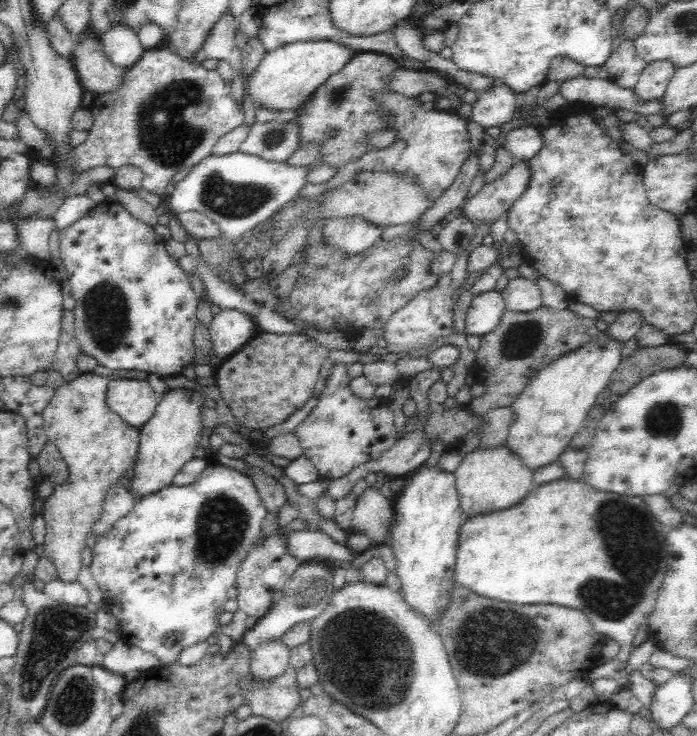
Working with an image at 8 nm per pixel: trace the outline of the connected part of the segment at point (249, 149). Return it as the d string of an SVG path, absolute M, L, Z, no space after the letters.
M292 118L286 123L254 123L237 150L268 162L285 162L297 149L298 131Z

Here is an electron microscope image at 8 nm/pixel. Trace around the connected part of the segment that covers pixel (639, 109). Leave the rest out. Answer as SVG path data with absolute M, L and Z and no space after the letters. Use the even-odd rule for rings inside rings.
M583 74L564 81L560 86L564 97L571 102L592 103L596 107L628 111L637 114L641 120L649 116L665 116L663 98L643 102L637 98L634 89L614 84L609 79L587 78Z

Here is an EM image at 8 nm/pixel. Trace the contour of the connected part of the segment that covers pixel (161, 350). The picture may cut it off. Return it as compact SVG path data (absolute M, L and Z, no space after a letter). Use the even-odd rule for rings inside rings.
M101 202L97 204L86 216L79 218L70 226L60 230L60 249L57 253L62 258L65 266L68 282L72 296L75 300L75 339L79 344L83 354L88 354L96 359L96 362L108 370L136 370L146 373L156 373L166 376L175 376L182 373L183 368L192 363L195 348L193 345L194 330L198 319L196 319L196 309L198 300L192 291L188 274L182 271L178 261L168 255L165 248L165 241L162 239L152 225L144 224L136 220L120 202Z

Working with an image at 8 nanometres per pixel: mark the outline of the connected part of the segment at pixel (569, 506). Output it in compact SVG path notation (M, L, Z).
M560 478L559 480L554 480L554 482L534 486L533 490L530 490L530 493L522 499L522 502L518 502L516 506L510 506L510 508L504 508L504 510L486 512L486 514L476 514L476 516L470 516L470 518L465 519L456 541L456 558L453 566L454 581L457 586L468 588L472 592L476 592L478 596L486 596L486 598L500 600L500 602L510 602L510 604L556 604L581 610L590 619L596 632L614 639L620 645L620 652L618 652L617 656L608 662L596 665L586 676L587 680L595 681L598 678L612 678L619 682L621 688L626 688L628 687L628 676L625 674L625 666L629 652L633 649L632 639L636 636L636 632L640 630L640 626L647 624L648 617L652 614L655 607L656 597L663 586L668 568L667 565L671 556L668 550L668 543L666 542L668 530L670 529L664 527L656 520L654 514L646 506L646 501L642 500L642 497L630 498L630 496L622 496L622 494L597 490L586 482L572 482L572 480Z

